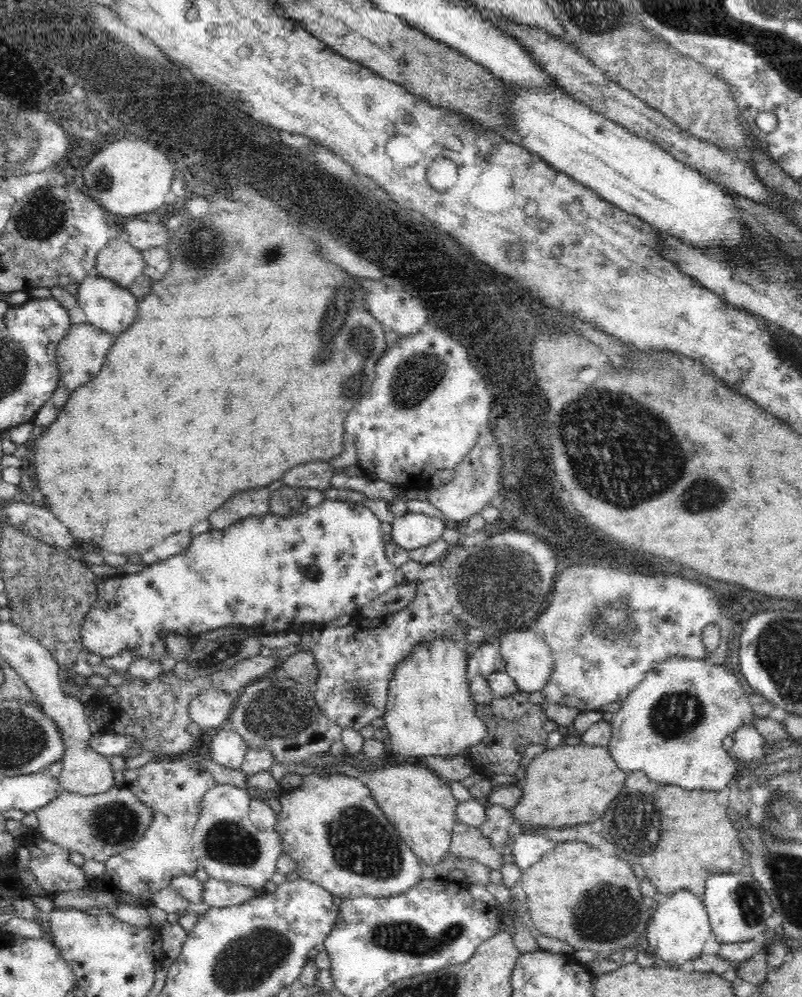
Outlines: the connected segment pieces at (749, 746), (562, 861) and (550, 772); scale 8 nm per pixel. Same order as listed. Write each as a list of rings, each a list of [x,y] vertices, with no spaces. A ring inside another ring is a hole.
[[[755,723],[742,726],[738,732],[734,732],[733,748],[731,755],[737,761],[744,763],[754,762],[765,758],[765,748],[769,745],[756,730]]]
[[[573,840],[557,843],[553,849],[522,874],[525,907],[531,914],[540,934],[559,938],[575,950],[593,950],[607,956],[611,952],[633,948],[634,942],[650,922],[651,910],[640,894],[640,880],[634,876],[632,866],[616,855],[604,855],[596,846]]]
[[[581,742],[578,745],[559,744],[554,749],[542,751],[525,765],[525,785],[520,804],[511,812],[513,822],[517,824],[516,832],[526,833],[526,829],[560,828],[566,825],[574,826],[591,823],[598,825],[603,812],[624,788],[627,772],[624,772],[612,759],[607,746],[588,745]]]

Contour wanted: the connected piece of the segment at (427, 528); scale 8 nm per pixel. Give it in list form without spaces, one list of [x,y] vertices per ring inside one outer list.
[[[407,512],[391,522],[391,538],[406,550],[416,550],[440,540],[444,521],[435,516]]]

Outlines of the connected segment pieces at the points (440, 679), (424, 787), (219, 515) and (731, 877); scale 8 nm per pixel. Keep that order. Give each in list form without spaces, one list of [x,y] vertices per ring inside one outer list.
[[[446,635],[441,637],[418,644],[393,670],[383,718],[389,733],[388,750],[395,758],[467,754],[467,748],[482,742],[488,733],[476,716],[466,677],[470,650],[447,640]]]
[[[390,765],[376,769],[366,784],[374,801],[400,833],[421,863],[438,865],[451,847],[452,830],[459,801],[452,795],[450,784],[429,768]]]
[[[254,488],[248,492],[240,492],[210,516],[212,528],[225,529],[242,519],[270,513],[270,494],[268,488],[258,488],[258,490]]]
[[[728,871],[708,876],[702,902],[709,916],[712,935],[720,944],[762,937],[767,929],[766,920],[775,911],[771,898],[753,876]]]

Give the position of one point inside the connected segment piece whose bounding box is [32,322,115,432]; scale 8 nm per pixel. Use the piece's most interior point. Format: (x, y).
(81, 354)

